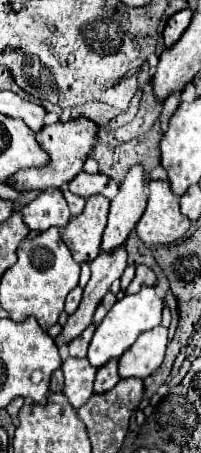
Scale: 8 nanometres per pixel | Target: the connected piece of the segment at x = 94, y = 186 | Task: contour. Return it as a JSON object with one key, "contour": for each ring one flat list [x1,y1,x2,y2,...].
{"contour":[[81,172,77,174,71,184,69,184,69,190,77,196,83,196,83,198,91,198,95,194,101,194,107,184,109,184,109,176,103,176,103,174,87,174,87,172]]}

